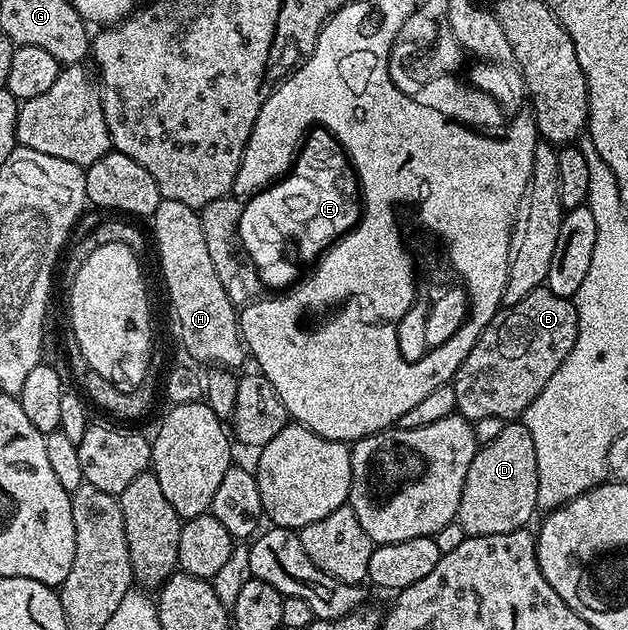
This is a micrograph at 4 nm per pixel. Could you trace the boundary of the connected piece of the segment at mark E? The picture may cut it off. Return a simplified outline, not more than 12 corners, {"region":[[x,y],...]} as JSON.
{"region":[[327,128],[250,196],[239,240],[290,288],[358,223],[361,191]]}

